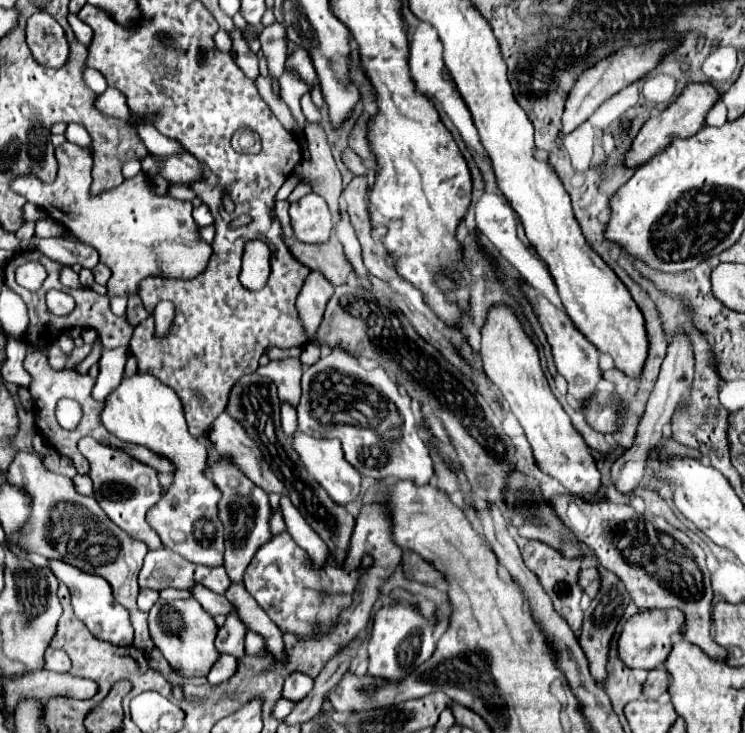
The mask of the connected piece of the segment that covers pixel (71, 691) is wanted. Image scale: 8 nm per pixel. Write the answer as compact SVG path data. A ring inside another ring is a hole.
M40 669L40 673L24 673L20 677L4 677L3 694L5 712L14 713L16 705L24 699L40 697L48 701L54 695L70 695L74 699L90 699L96 695L96 683L90 679L68 677L66 673L52 673Z

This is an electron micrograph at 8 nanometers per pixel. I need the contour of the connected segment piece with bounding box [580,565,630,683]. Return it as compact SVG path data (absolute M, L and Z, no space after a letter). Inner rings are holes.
M600 567L600 575L602 575L602 587L598 591L598 595L592 599L590 607L584 611L584 627L582 627L582 637L580 637L580 647L584 649L584 655L588 657L588 665L590 665L590 673L598 683L604 683L610 677L610 669L608 669L608 651L610 651L610 641L616 633L616 625L622 619L628 603L630 603L630 595L624 587L624 583L610 573L608 569Z

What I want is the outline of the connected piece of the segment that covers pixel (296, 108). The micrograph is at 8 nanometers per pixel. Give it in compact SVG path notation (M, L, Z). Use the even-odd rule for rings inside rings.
M284 71L279 79L280 94L294 117L298 121L298 129L303 132L306 118L302 112L300 99L310 88L296 72Z

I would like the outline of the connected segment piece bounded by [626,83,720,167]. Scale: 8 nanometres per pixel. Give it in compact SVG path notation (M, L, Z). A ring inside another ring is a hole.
M688 83L684 87L684 91L676 97L676 101L672 101L660 115L650 117L644 123L644 127L632 141L632 149L626 153L626 165L640 167L648 159L652 159L658 149L664 149L674 137L690 137L696 131L700 131L706 121L706 115L718 103L718 99L720 99L720 93L716 91L716 87L712 83Z

